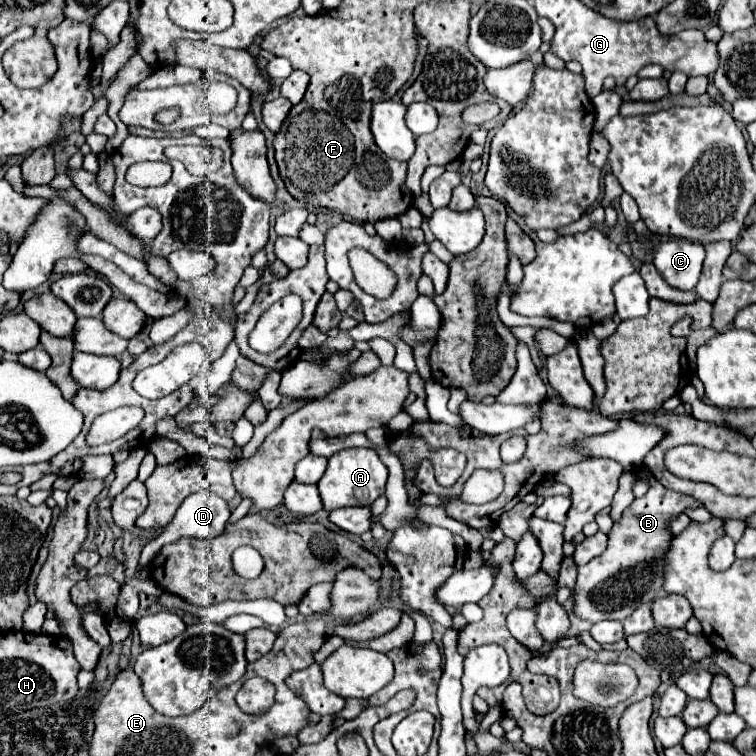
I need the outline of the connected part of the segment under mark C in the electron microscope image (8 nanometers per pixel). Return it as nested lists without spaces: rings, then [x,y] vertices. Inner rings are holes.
[[[667,239],[653,247],[653,265],[665,281],[681,291],[693,291],[701,265],[705,259],[705,247],[693,241]]]

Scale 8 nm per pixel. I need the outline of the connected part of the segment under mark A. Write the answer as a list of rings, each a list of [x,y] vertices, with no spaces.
[[[355,447],[343,449],[329,457],[327,471],[319,481],[319,493],[323,499],[323,507],[327,511],[351,505],[371,505],[379,495],[385,493],[387,483],[387,467],[381,463],[379,455],[373,449]]]

